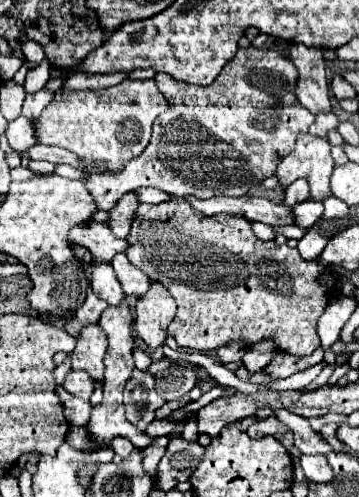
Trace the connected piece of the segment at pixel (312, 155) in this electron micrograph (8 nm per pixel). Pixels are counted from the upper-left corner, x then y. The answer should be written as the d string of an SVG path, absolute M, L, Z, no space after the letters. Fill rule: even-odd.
M303 134L297 138L297 144L291 154L287 154L277 168L277 178L281 180L281 190L287 188L287 184L295 182L297 178L307 176L311 180L311 198L323 200L331 194L329 178L335 168L335 162L331 158L331 146L327 140Z

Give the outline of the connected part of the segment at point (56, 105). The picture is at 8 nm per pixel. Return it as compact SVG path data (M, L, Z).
M123 80L117 86L109 86L103 90L69 90L69 92L55 92L55 98L43 108L37 120L37 138L39 144L53 144L67 148L73 152L85 166L101 168L95 172L109 172L117 174L125 168L129 160L139 156L149 140L151 140L151 124L153 120L169 108L169 102L159 92L155 80Z

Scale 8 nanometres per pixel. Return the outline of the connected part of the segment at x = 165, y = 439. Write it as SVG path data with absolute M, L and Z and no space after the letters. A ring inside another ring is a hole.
M161 436L161 438L153 438L153 442L143 448L143 468L153 476L157 472L157 464L163 458L167 444L169 444L169 436Z

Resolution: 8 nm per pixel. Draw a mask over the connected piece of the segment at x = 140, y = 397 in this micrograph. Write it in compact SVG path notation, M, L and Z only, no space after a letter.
M135 368L131 382L125 386L125 392L123 392L127 420L135 424L135 428L141 434L145 434L147 426L155 420L155 412L165 404L165 400L159 398L157 394L149 396L149 388L153 388L149 384L151 384L151 376Z

